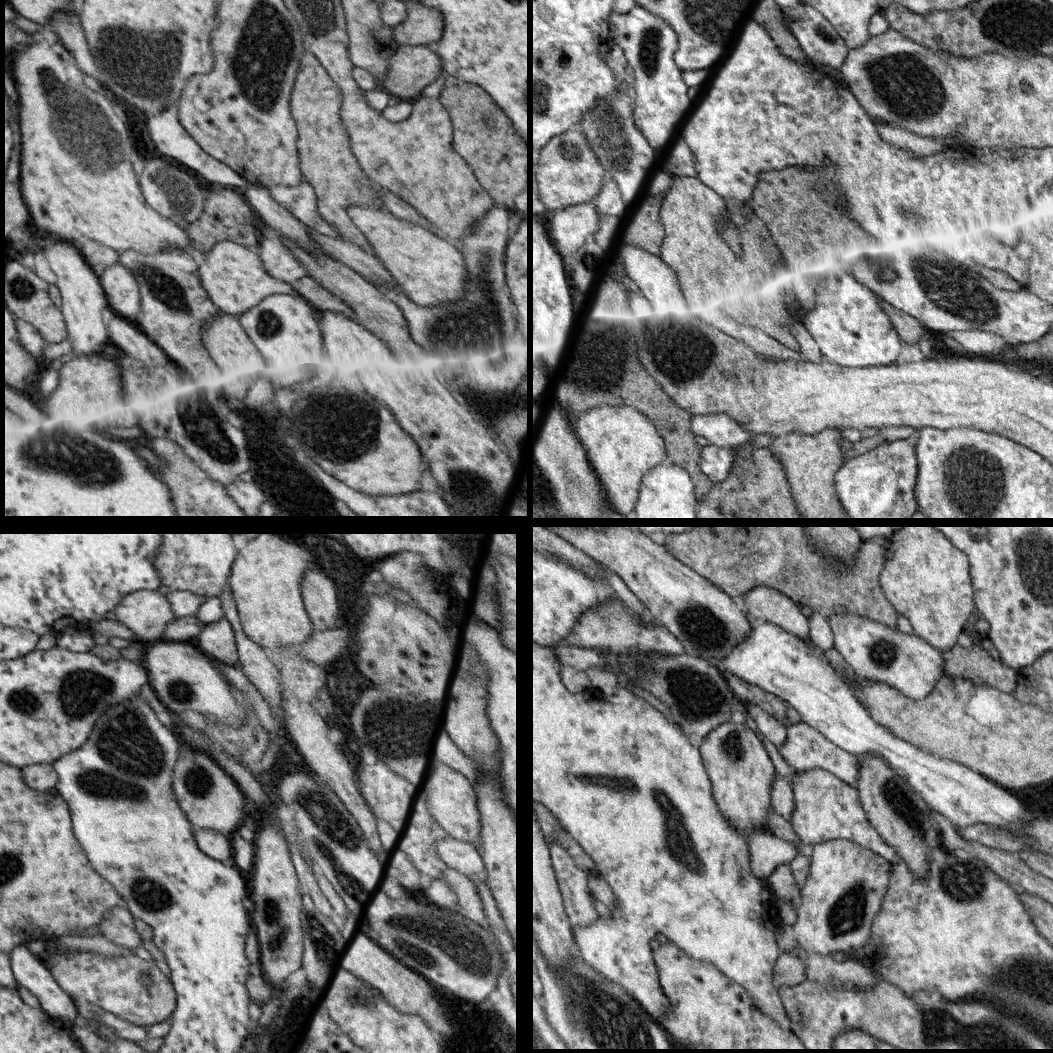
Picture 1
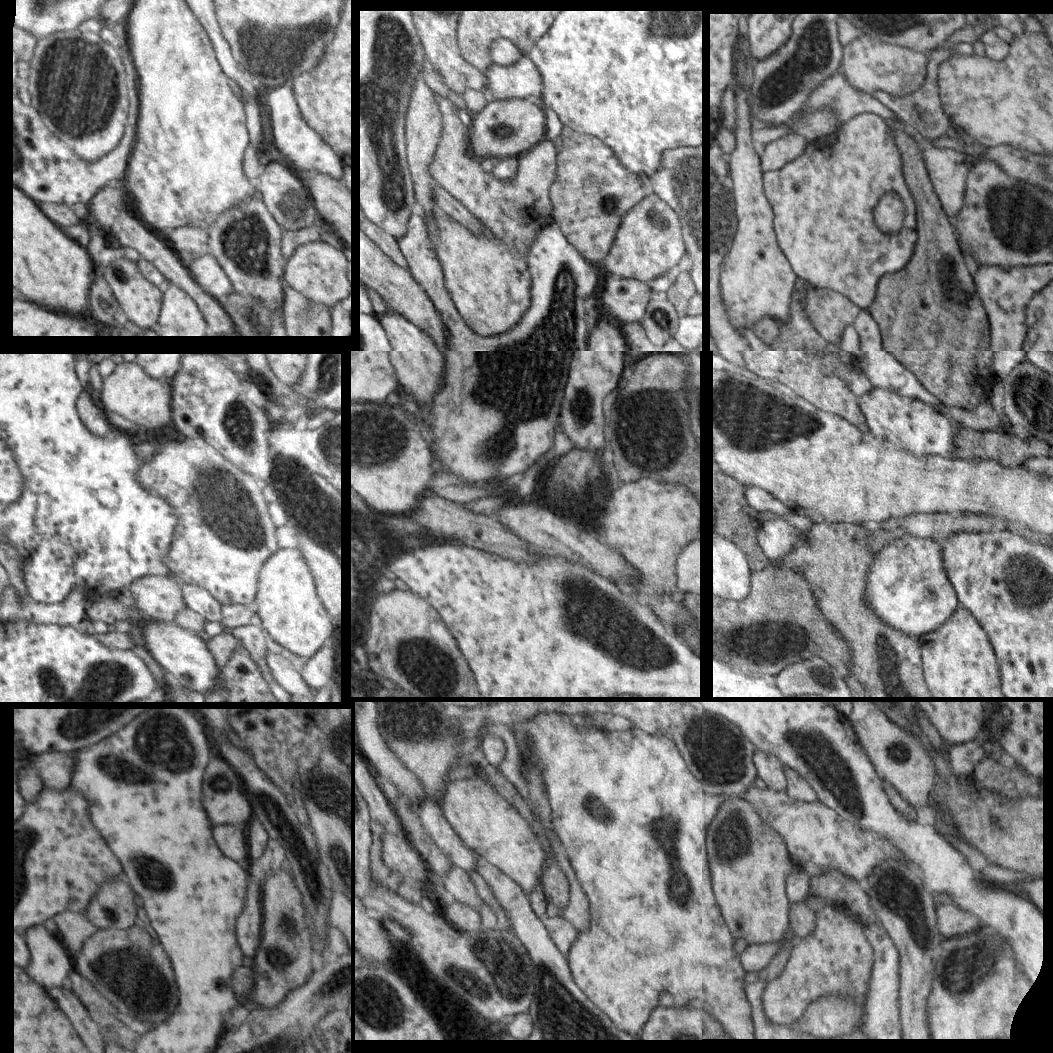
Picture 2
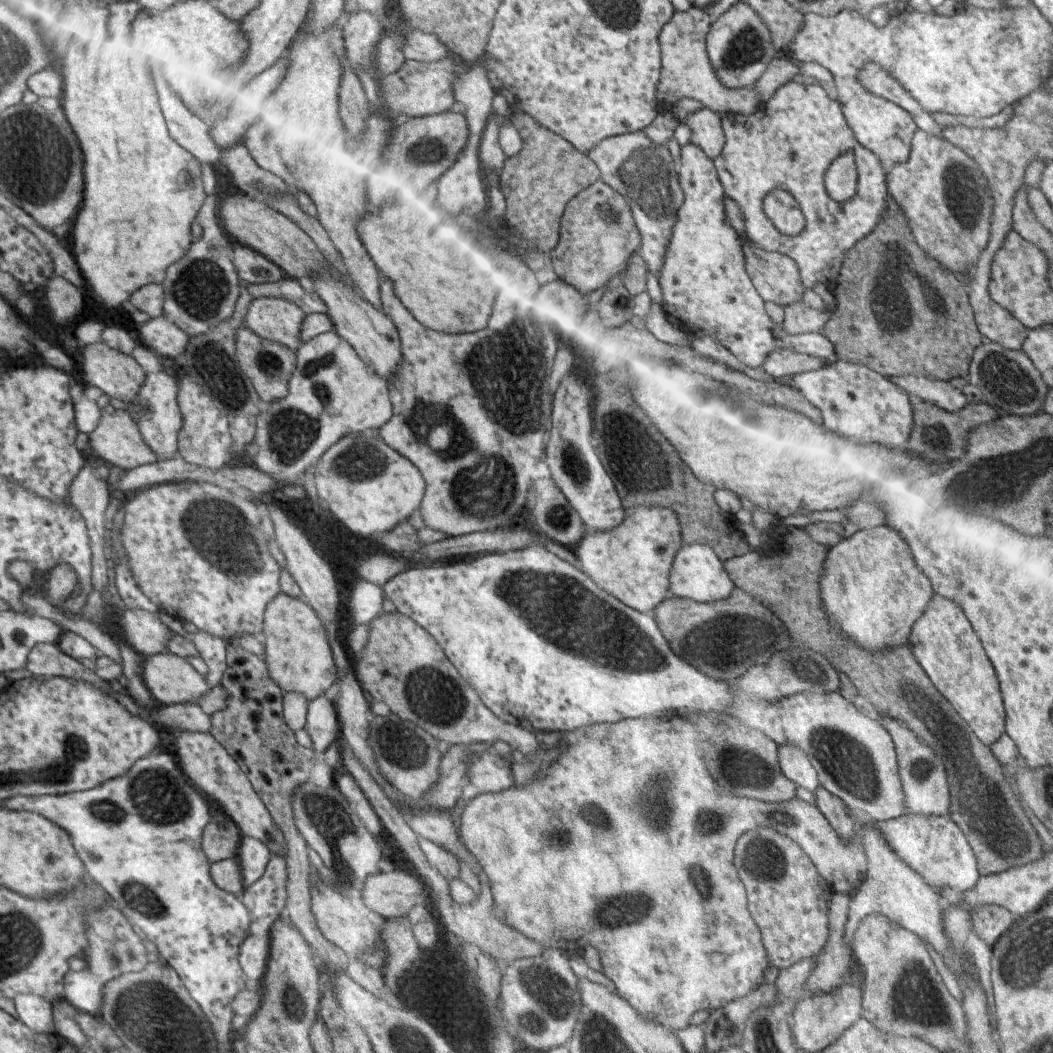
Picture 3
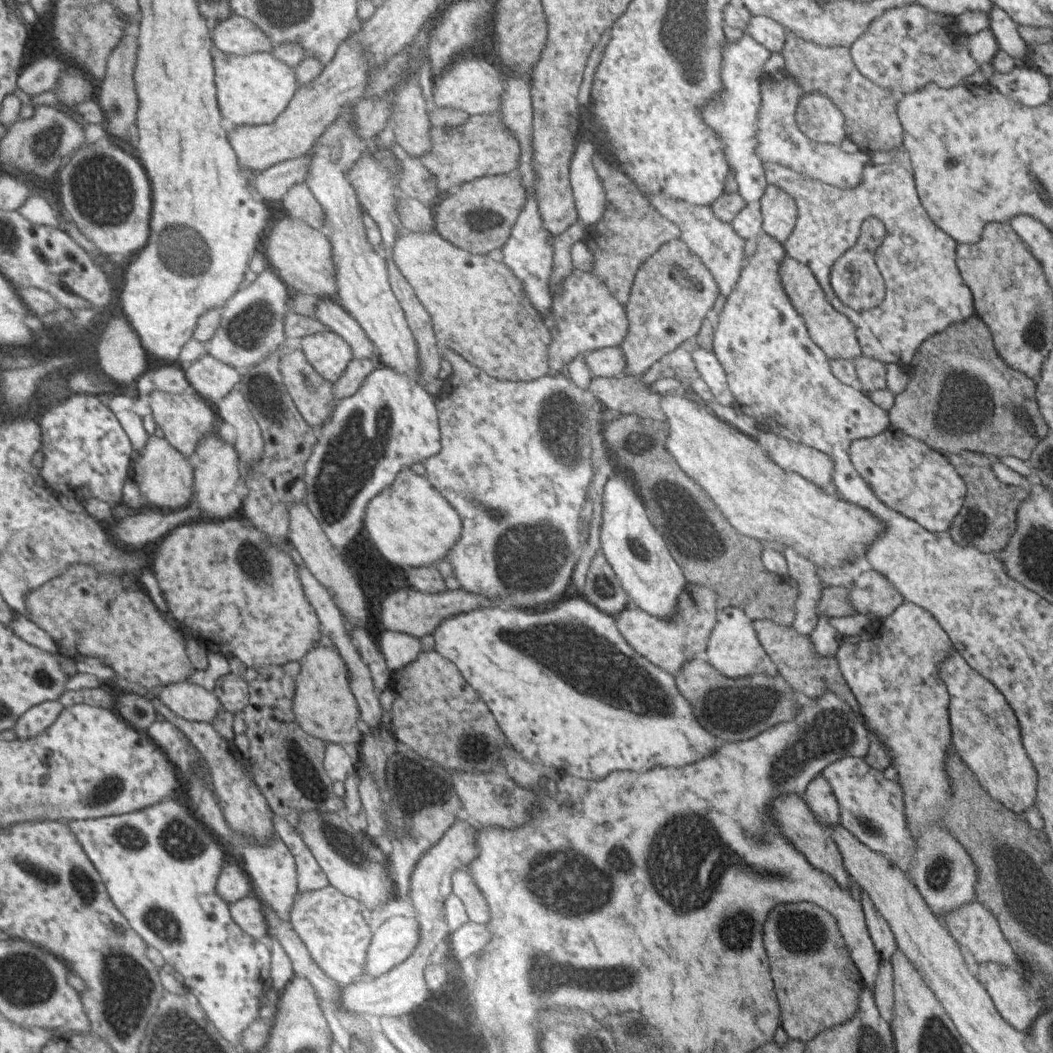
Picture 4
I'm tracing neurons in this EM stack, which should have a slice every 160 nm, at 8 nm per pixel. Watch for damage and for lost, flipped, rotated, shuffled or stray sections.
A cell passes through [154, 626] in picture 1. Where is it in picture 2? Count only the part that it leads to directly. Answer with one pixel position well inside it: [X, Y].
[162, 598]

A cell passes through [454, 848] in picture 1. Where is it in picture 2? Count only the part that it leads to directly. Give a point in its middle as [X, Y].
[432, 821]

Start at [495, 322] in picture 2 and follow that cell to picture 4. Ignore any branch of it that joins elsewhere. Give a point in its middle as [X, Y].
[477, 307]

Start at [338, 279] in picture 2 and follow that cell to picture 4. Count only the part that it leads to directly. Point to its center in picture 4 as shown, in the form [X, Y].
[329, 353]

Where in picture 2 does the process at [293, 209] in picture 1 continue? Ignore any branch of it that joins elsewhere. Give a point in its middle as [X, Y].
[504, 377]

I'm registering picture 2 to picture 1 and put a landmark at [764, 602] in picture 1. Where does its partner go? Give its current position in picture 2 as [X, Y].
[809, 675]

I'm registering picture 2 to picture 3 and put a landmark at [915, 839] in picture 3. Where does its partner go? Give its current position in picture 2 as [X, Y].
[879, 840]

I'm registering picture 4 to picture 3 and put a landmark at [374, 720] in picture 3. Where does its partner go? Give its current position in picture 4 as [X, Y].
[414, 766]

